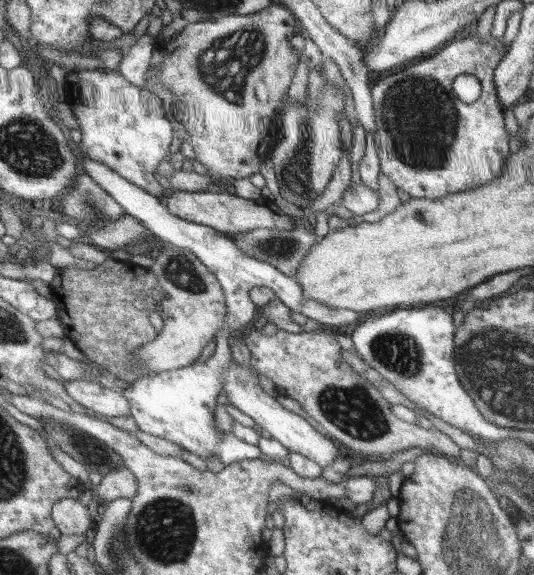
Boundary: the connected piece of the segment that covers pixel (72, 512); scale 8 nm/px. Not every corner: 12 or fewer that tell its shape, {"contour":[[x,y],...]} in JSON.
{"contour":[[79,499],[54,505],[63,535],[90,534],[95,509]]}

